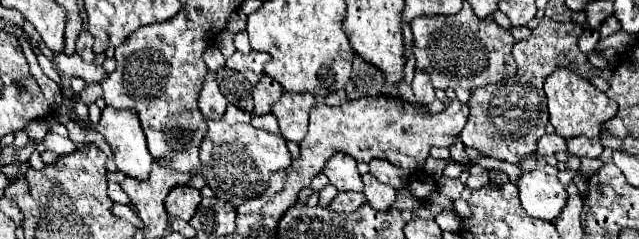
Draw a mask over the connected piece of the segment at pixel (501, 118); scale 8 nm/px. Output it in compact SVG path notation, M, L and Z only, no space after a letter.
M544 17L542 23L536 29L532 29L532 35L528 39L518 41L514 45L514 57L520 69L516 77L508 79L508 87L480 87L470 91L470 99L468 99L470 117L466 127L460 133L464 145L474 147L488 157L504 159L508 163L518 163L524 155L530 155L536 151L536 141L544 133L544 127L548 123L548 113L546 113L546 97L544 97L542 85L544 85L544 79L560 63L562 67L568 67L586 79L600 75L610 81L616 63L610 61L606 69L598 69L592 63L588 63L586 55L578 49L578 37L582 35L582 31L584 27L574 21L558 23L558 21L552 21L550 17Z

